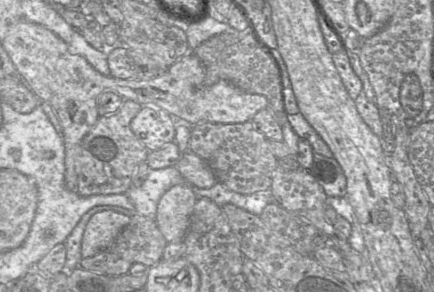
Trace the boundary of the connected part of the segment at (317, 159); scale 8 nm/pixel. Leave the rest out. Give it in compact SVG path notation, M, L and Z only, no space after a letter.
M314 153L309 172L315 177L328 197L345 197L347 179L334 157Z

